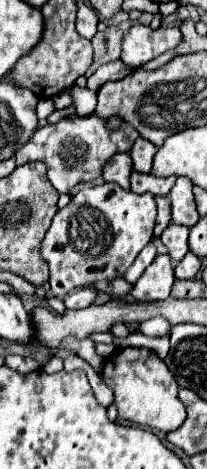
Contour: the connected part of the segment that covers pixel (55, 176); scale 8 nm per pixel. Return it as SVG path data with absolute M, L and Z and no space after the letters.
M84 115L76 119L62 119L54 125L46 125L38 129L32 139L16 153L16 163L32 163L42 161L48 167L48 179L58 193L70 193L78 183L86 183L98 179L102 173L102 165L120 151L128 151L134 139L140 133L126 121L116 131L108 129L108 119L98 115Z

